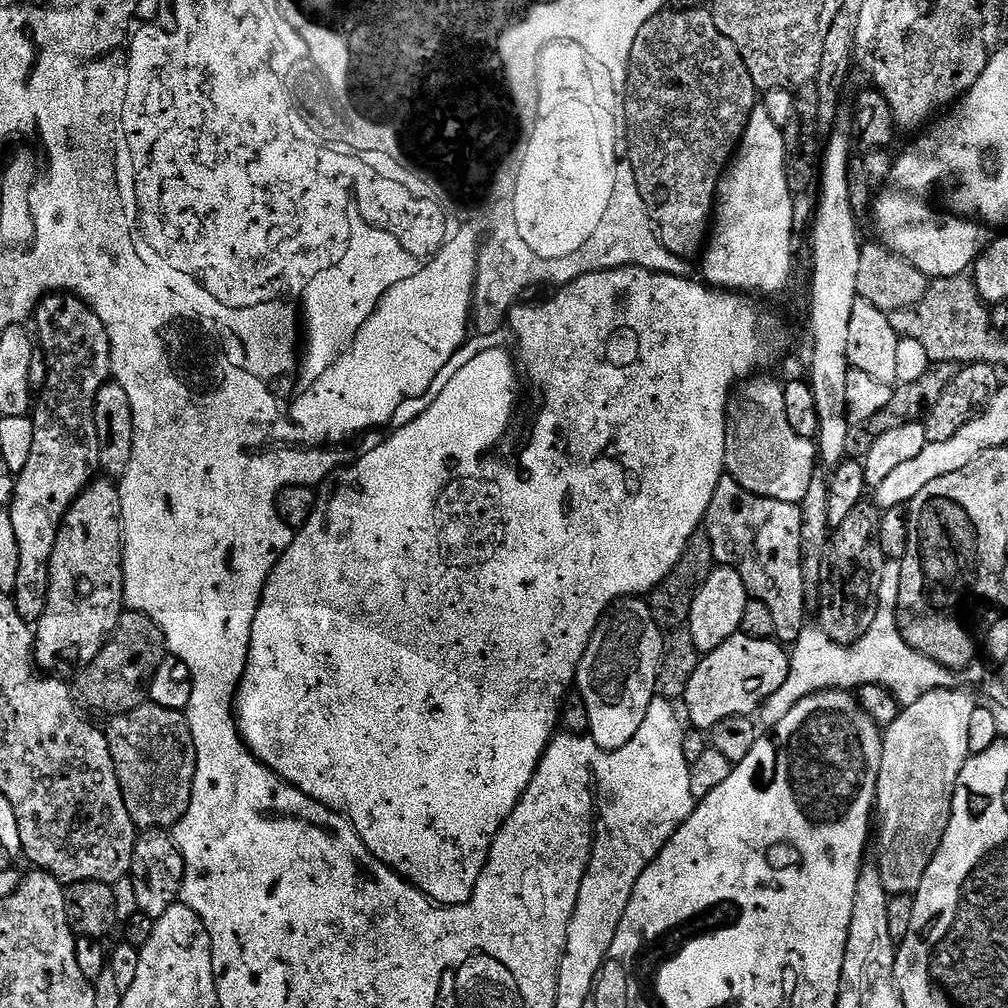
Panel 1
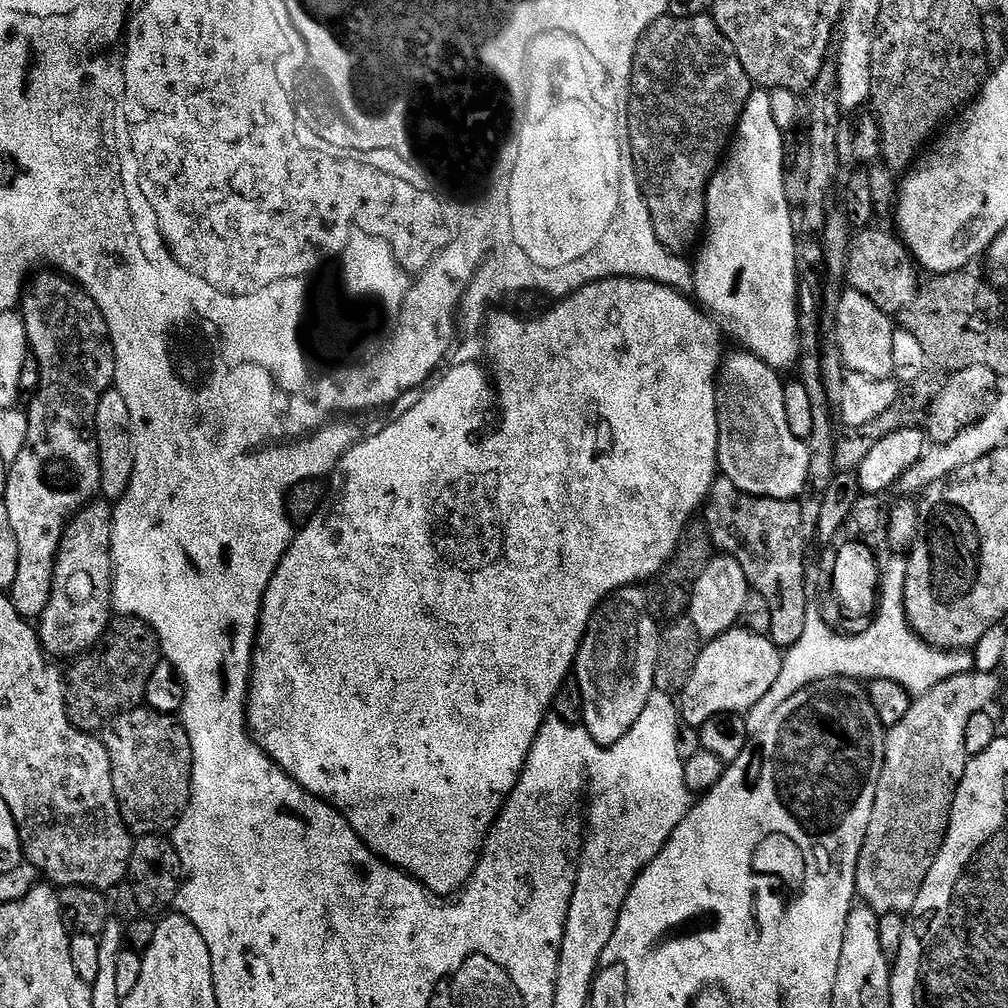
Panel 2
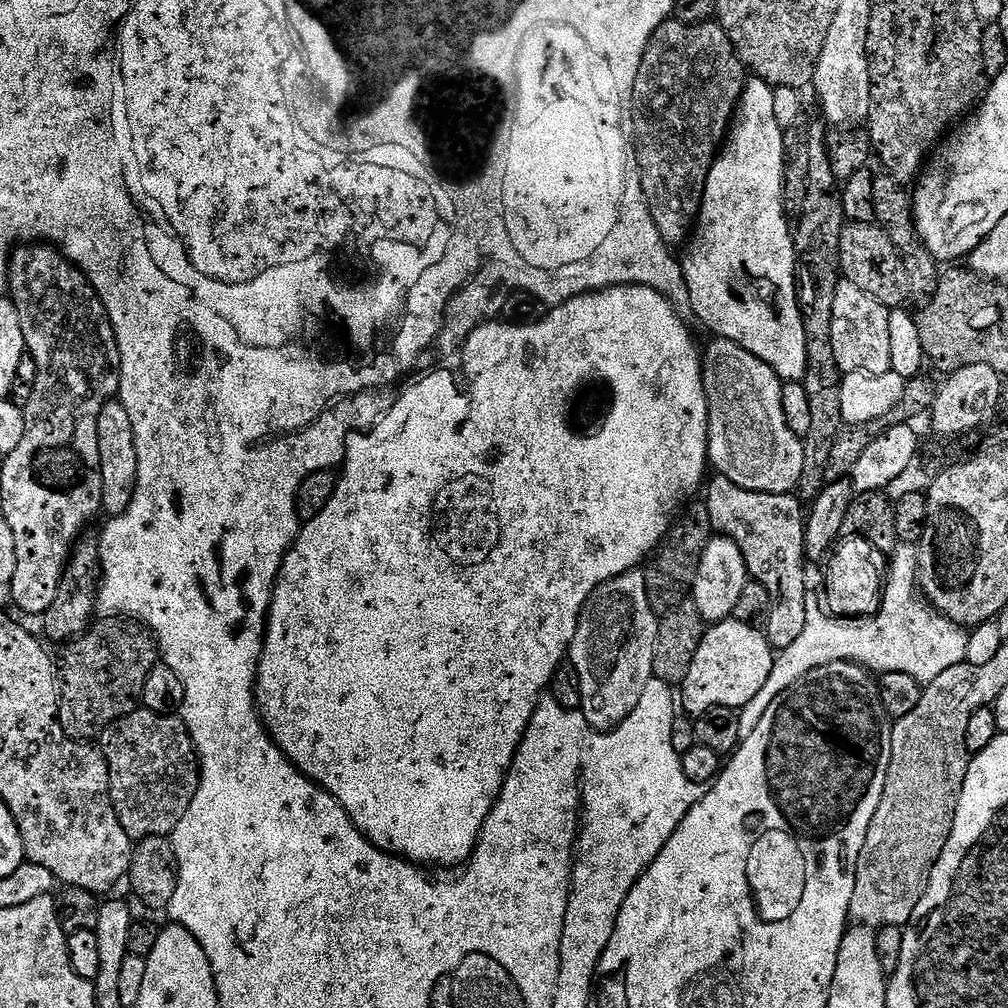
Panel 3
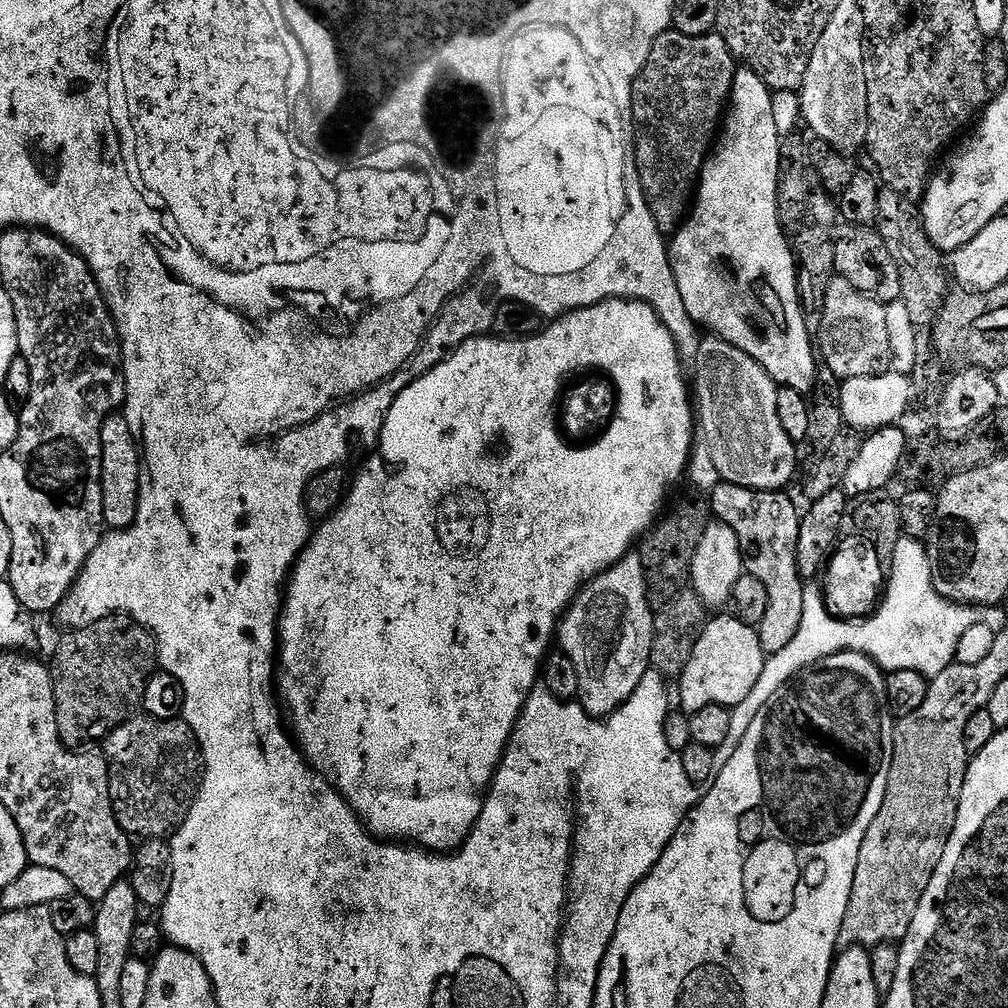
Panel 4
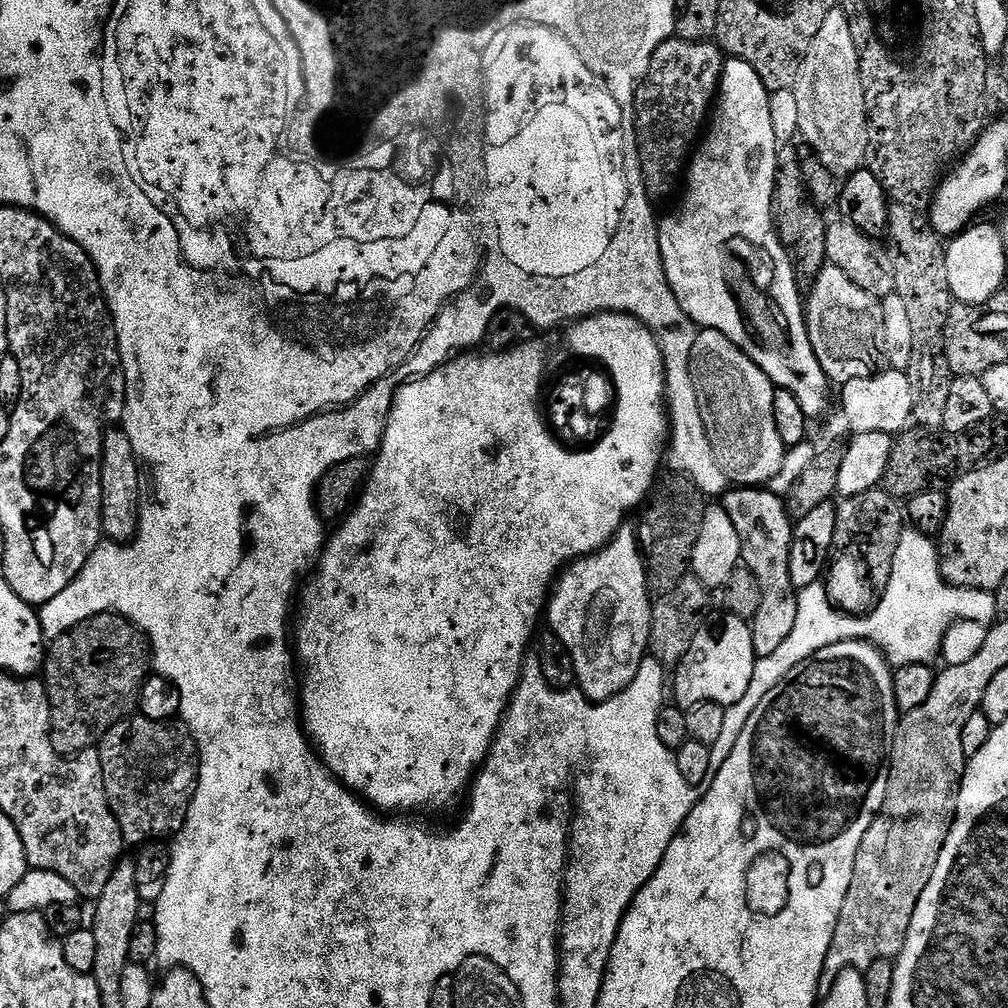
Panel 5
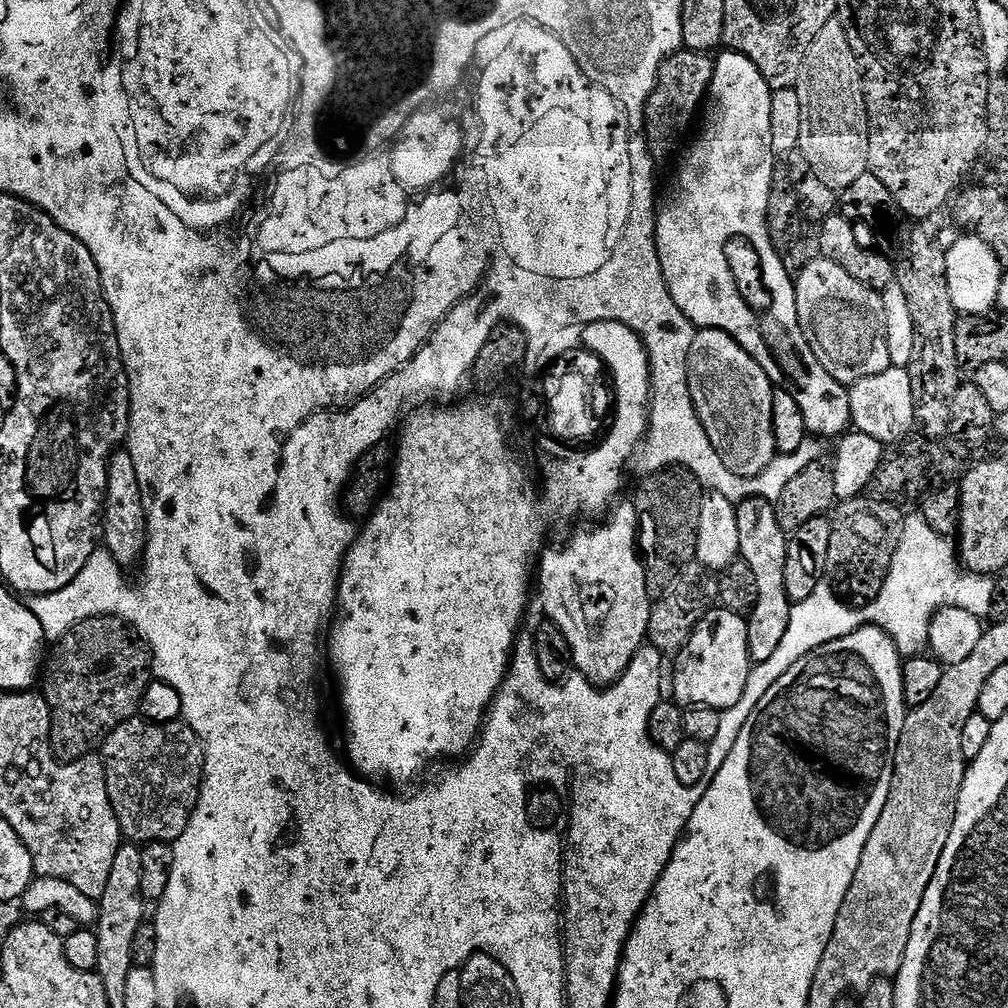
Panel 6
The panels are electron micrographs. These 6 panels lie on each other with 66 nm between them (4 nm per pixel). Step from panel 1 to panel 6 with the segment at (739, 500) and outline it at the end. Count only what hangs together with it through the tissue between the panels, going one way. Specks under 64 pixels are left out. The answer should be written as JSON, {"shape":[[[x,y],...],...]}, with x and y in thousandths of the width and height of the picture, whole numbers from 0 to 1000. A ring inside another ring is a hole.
{"shape":[[[746,492],[730,500],[732,514],[732,538],[734,539],[733,555],[739,556],[748,565],[752,577],[752,597],[746,602],[742,616],[742,644],[747,660],[760,657],[768,645],[776,638],[780,630],[780,621],[784,621],[787,595],[780,589],[780,546],[783,529],[772,518],[770,501],[767,497]]]}

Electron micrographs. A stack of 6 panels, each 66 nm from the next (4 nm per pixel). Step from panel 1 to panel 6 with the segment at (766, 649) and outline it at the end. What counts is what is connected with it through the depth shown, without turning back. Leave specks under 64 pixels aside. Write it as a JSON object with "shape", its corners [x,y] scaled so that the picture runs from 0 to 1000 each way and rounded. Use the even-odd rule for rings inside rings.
{"shape":[[[711,601],[702,607],[681,637],[681,641],[670,652],[671,664],[665,667],[666,693],[676,702],[712,702],[729,703],[740,685],[740,677],[747,665],[744,645],[742,644],[742,616],[735,608],[726,607],[717,601]]]}

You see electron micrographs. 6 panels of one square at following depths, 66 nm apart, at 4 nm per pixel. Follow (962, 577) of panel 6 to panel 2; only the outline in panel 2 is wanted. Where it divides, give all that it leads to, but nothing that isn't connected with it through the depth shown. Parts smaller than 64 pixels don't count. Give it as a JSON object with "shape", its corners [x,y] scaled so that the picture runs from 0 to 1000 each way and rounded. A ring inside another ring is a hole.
{"shape":[[[893,550],[882,551],[882,556],[875,560],[875,590],[872,592],[873,607],[868,608],[867,614],[856,625],[848,629],[838,629],[830,625],[826,620],[817,614],[813,606],[803,605],[800,609],[800,625],[796,625],[796,633],[792,633],[789,641],[781,644],[777,648],[778,656],[774,662],[772,675],[745,704],[740,707],[743,727],[750,727],[756,724],[758,717],[768,709],[768,704],[780,696],[780,692],[786,692],[792,688],[801,679],[807,679],[809,675],[818,675],[824,671],[841,671],[845,675],[860,677],[871,673],[883,673],[885,677],[891,677],[898,683],[906,692],[918,690],[927,681],[938,677],[938,673],[958,669],[968,662],[968,652],[960,645],[938,645],[928,643],[926,639],[921,639],[917,632],[902,619],[897,604],[897,582],[899,581],[899,565],[901,564],[900,555]]]}

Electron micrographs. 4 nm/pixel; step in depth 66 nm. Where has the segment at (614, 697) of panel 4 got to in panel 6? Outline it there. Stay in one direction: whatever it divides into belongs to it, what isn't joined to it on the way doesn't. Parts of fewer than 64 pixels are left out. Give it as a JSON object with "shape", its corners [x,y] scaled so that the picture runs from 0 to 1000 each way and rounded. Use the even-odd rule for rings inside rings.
{"shape":[[[612,499],[606,505],[605,511],[607,513],[600,520],[595,520],[592,524],[579,524],[576,528],[569,529],[564,540],[560,540],[557,544],[545,543],[534,557],[534,583],[536,579],[536,599],[540,602],[540,611],[545,616],[551,618],[558,629],[562,631],[562,637],[564,638],[565,645],[567,646],[567,658],[570,666],[574,670],[580,671],[586,679],[592,681],[602,681],[608,679],[613,673],[617,673],[617,669],[625,661],[629,649],[633,649],[633,645],[640,642],[643,634],[643,622],[645,621],[645,609],[647,608],[647,600],[649,598],[641,585],[639,557],[633,547],[633,513],[631,511],[630,499],[614,500]]]}

